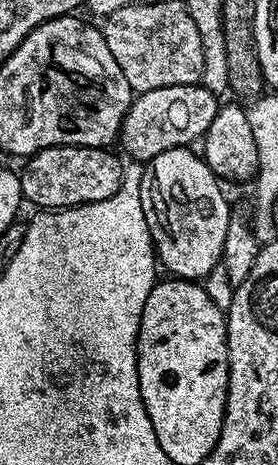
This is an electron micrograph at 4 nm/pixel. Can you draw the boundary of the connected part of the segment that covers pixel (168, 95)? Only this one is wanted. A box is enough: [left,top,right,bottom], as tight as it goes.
[119,83,218,163]

